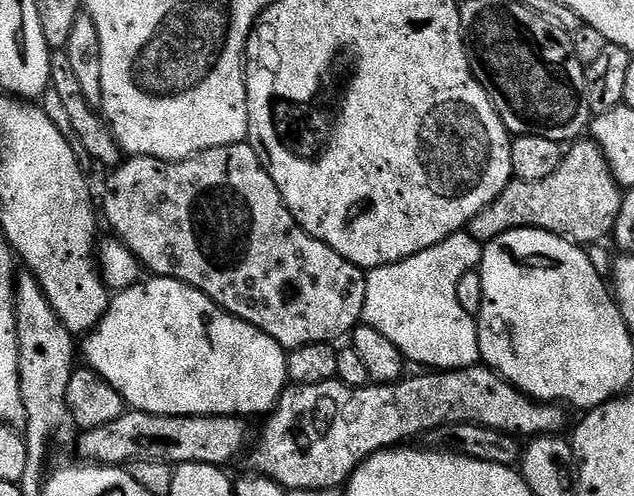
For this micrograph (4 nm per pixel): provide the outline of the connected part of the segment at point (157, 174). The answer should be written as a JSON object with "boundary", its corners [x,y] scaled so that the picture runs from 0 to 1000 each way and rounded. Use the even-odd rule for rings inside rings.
{"boundary":[[[390,284],[319,302],[314,310],[284,327],[207,315],[189,325],[188,333],[170,351],[175,353],[170,355],[169,369],[162,375],[161,438],[162,431],[169,438],[169,448],[175,454],[177,468],[181,470],[177,474],[186,486],[196,488],[210,508],[213,522],[230,542],[232,536],[238,542],[240,554],[252,560],[271,560],[281,569],[290,569],[295,577],[303,577],[306,585],[314,585],[323,597],[330,597],[330,605],[341,609],[355,629],[399,653],[399,661],[405,661],[431,685],[437,685],[437,694],[453,710],[475,702],[481,694],[533,692],[533,681],[546,683],[554,667],[568,655],[576,617],[577,550],[550,524],[544,524],[544,516],[525,508],[525,500],[519,500],[511,488],[500,484],[487,468],[481,468],[481,460],[472,452],[459,421],[450,411],[437,371],[431,371],[424,347],[418,347],[418,339],[409,327],[405,306],[399,306],[399,298]]]}

